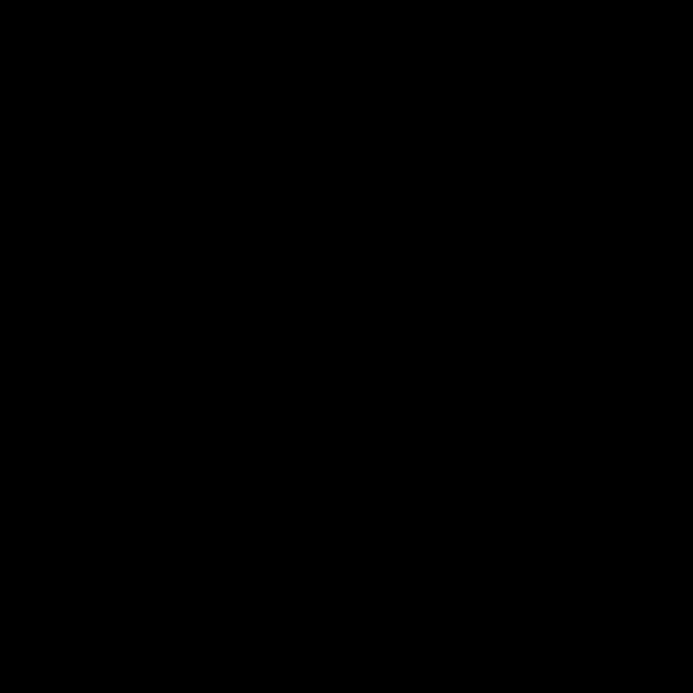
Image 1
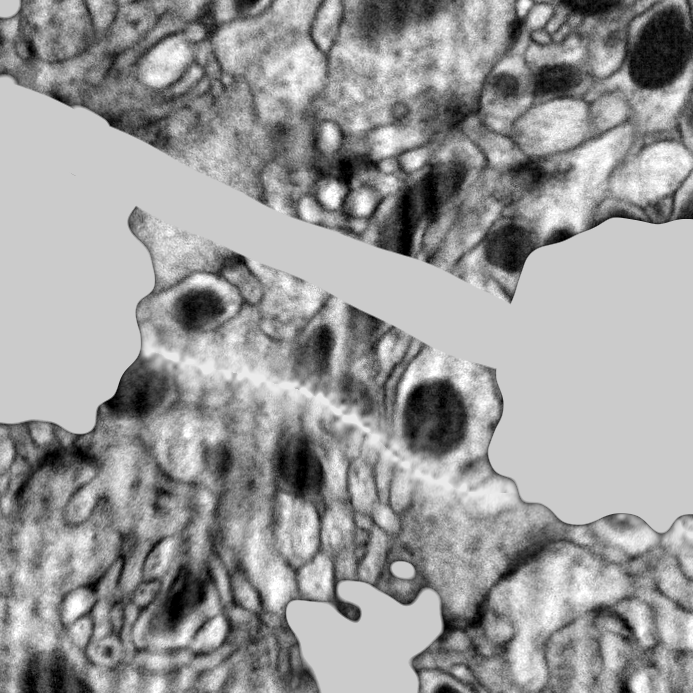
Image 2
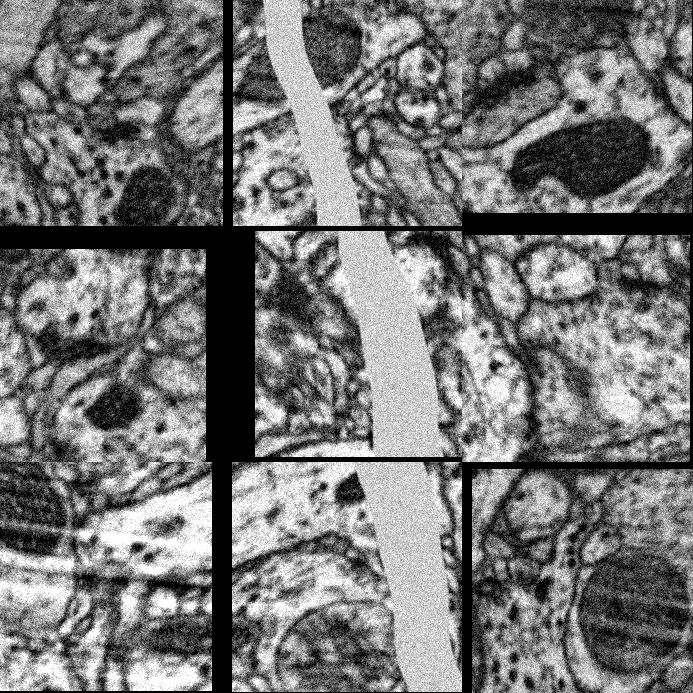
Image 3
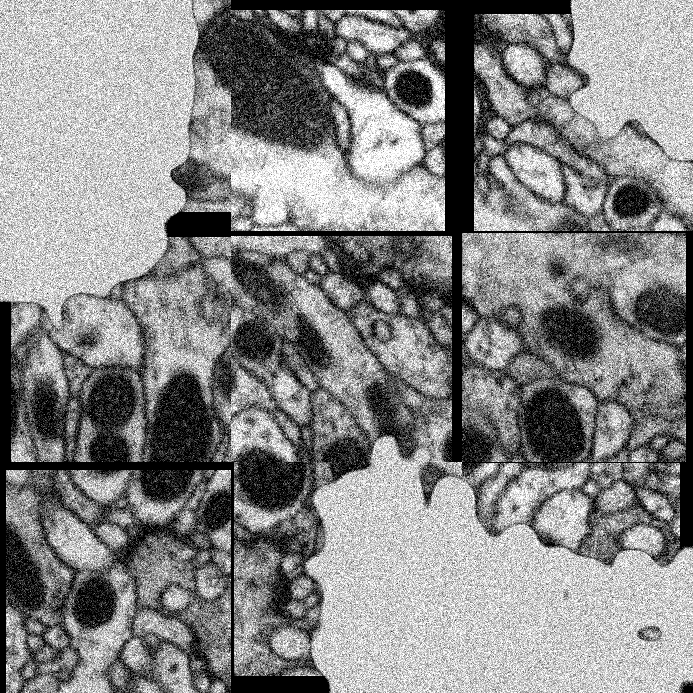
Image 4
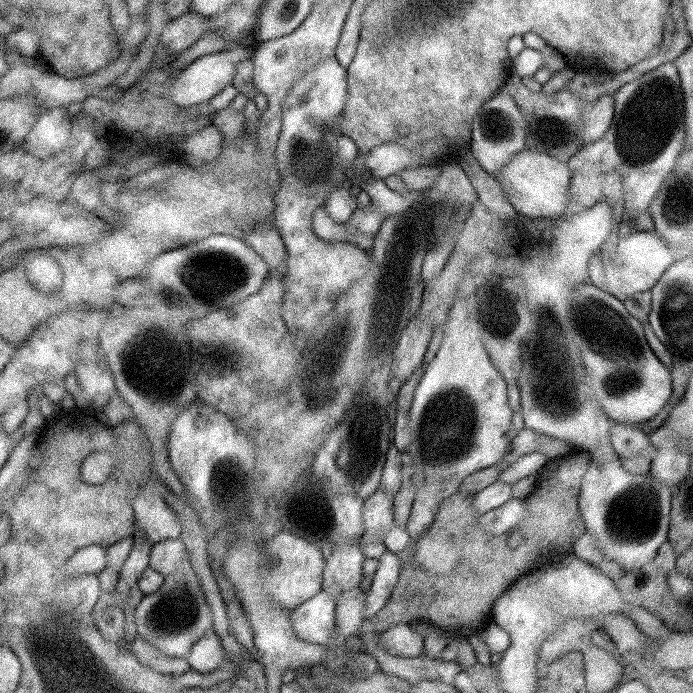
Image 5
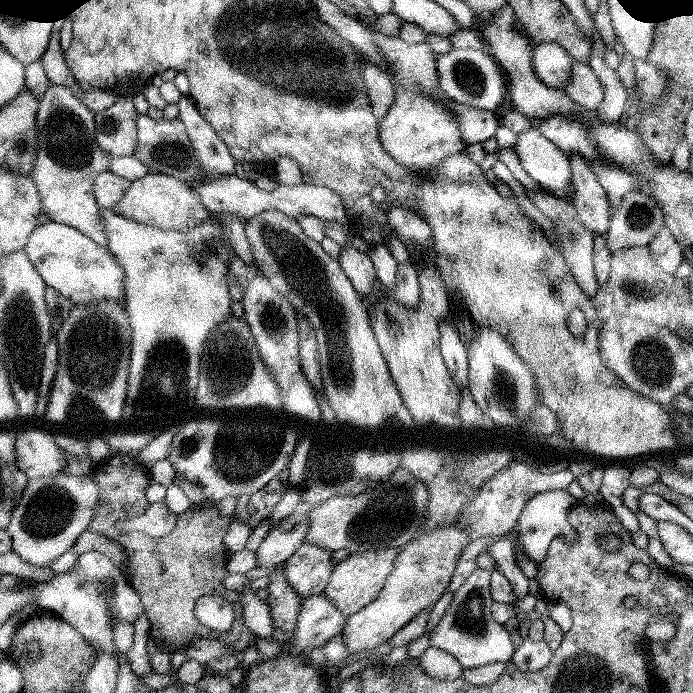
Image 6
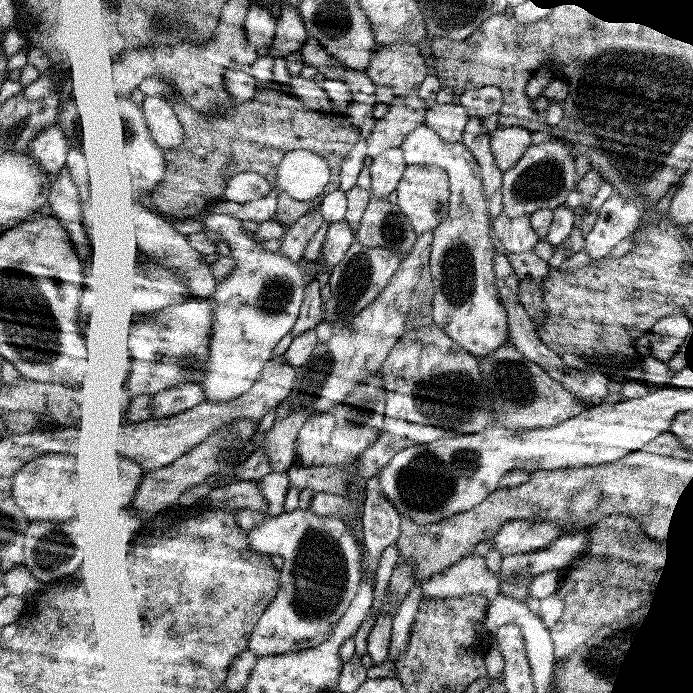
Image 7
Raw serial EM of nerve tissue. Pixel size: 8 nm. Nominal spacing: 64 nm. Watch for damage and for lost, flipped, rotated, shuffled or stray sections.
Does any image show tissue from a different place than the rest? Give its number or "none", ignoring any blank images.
3

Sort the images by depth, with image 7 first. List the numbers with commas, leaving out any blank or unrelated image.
7, 5, 2, 6, 4

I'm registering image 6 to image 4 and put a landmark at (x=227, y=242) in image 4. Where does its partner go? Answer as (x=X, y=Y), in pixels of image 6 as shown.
(x=225, y=197)

